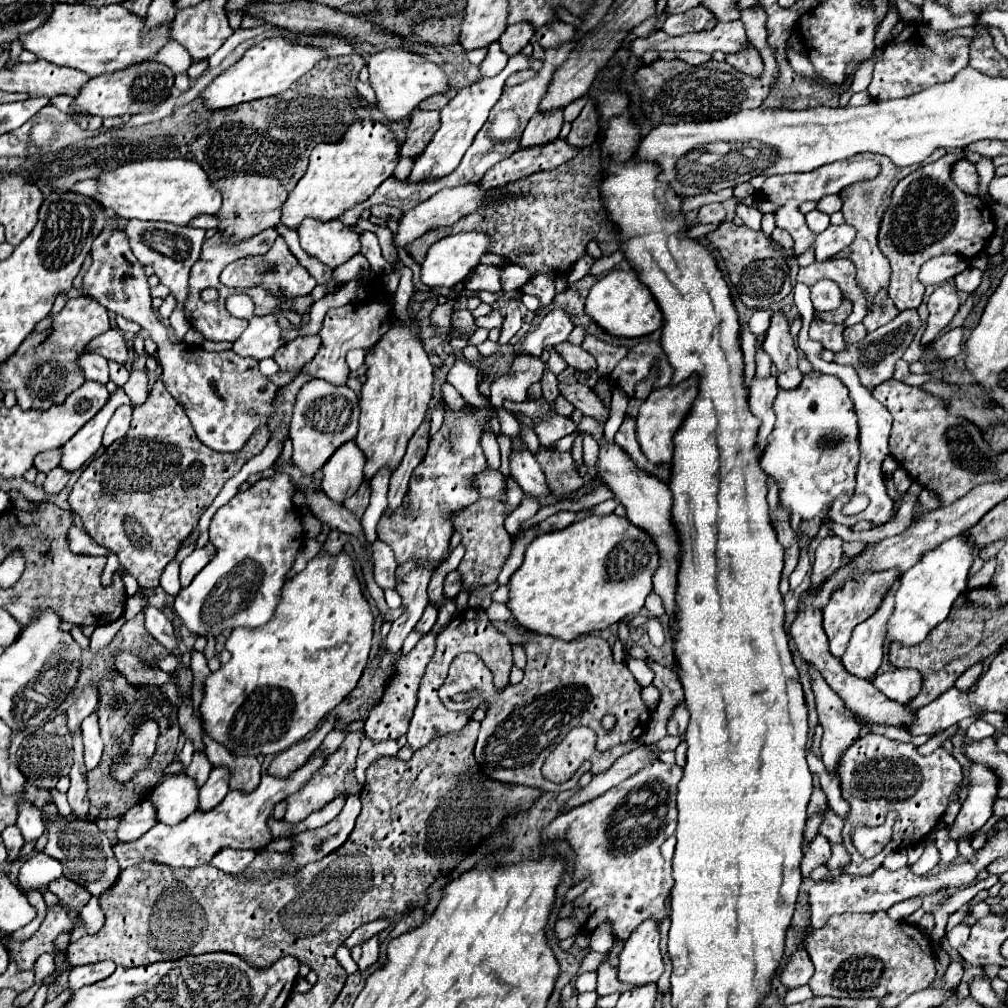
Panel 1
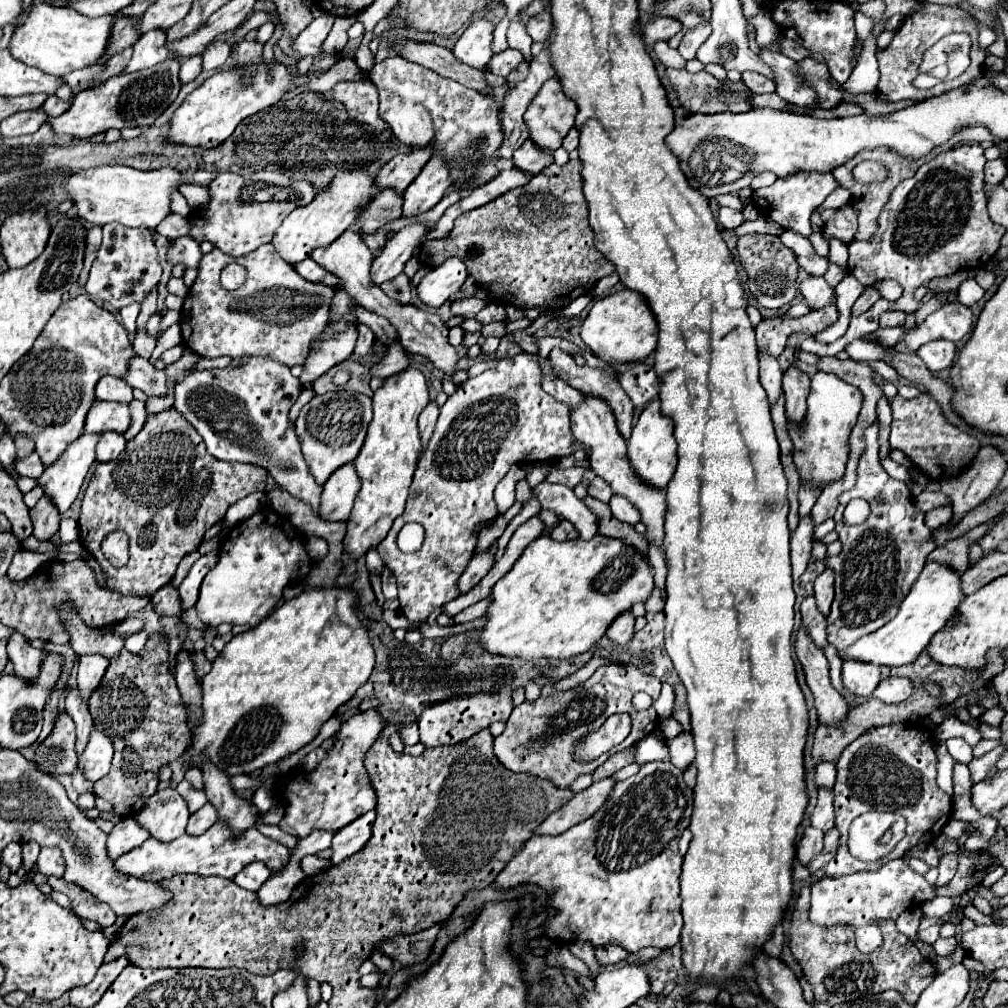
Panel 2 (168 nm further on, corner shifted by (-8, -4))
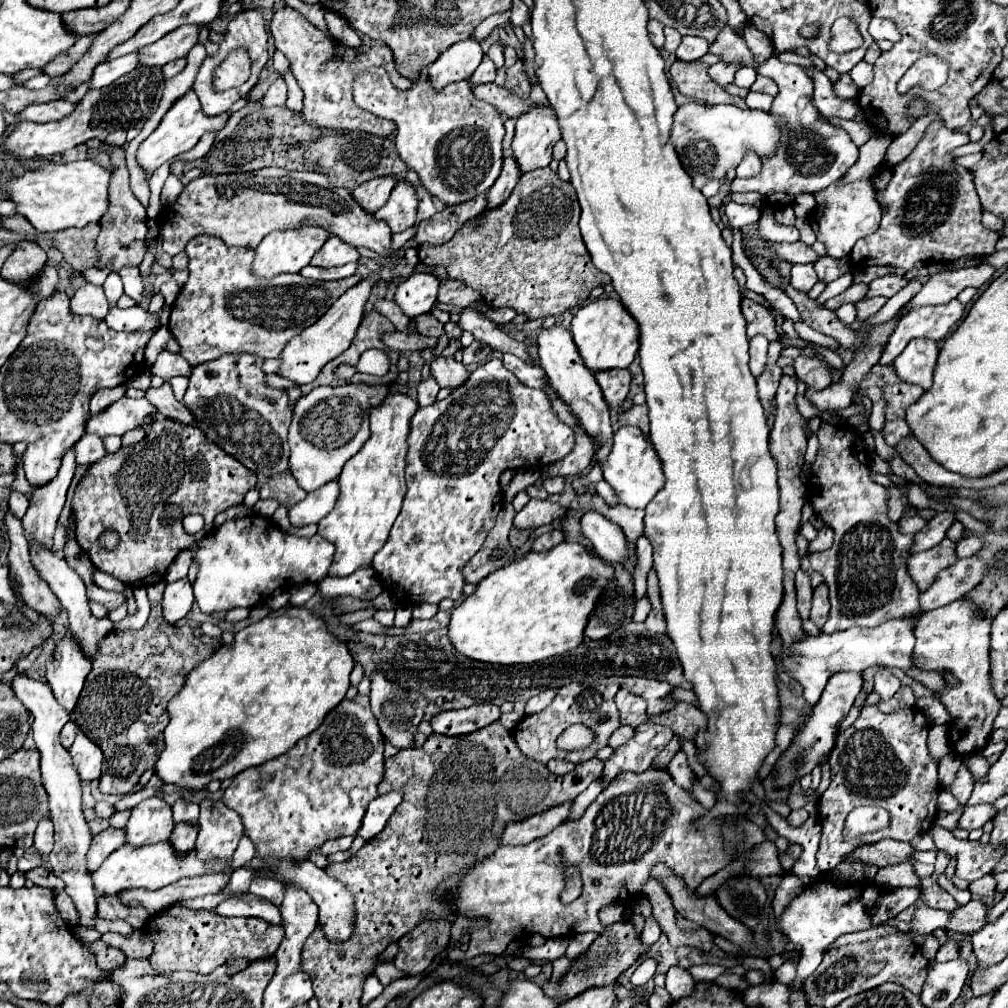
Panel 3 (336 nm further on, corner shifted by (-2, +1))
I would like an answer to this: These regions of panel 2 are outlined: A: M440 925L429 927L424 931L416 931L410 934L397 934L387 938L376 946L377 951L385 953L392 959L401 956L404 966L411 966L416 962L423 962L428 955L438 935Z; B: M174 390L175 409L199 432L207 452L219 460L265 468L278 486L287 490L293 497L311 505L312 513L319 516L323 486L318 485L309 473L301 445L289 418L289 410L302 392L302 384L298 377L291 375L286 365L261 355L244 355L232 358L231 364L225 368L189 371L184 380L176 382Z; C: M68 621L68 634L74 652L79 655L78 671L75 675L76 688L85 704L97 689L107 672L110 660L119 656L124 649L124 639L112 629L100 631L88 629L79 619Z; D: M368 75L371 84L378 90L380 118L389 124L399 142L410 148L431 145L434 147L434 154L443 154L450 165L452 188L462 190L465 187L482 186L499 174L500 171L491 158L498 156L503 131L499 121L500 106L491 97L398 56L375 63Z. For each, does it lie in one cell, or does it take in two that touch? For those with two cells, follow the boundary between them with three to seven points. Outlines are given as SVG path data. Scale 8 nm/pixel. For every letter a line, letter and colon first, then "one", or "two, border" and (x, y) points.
A: one
B: one
C: two, border (79, 656), (81, 654), (98, 653), (109, 660)
D: one

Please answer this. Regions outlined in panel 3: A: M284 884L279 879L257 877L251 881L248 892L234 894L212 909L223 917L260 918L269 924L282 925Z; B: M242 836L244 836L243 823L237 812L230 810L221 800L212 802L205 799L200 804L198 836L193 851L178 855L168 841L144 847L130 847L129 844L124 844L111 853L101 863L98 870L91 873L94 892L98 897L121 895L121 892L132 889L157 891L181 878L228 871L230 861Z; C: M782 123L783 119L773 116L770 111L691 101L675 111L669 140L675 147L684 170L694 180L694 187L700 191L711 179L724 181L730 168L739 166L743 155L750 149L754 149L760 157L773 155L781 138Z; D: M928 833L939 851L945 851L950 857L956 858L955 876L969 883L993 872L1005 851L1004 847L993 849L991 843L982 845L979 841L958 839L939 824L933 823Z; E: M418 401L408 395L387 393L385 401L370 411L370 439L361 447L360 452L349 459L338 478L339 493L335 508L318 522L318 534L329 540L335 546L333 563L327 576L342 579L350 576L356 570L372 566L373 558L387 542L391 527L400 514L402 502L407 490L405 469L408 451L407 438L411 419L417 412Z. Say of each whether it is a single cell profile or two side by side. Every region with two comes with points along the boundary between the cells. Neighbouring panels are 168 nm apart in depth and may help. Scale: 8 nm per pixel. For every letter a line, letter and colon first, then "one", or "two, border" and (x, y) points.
A: two, border (248, 891), (272, 902), (280, 910)
B: two, border (195, 849), (198, 859), (214, 858), (229, 862)
C: one
D: one
E: one

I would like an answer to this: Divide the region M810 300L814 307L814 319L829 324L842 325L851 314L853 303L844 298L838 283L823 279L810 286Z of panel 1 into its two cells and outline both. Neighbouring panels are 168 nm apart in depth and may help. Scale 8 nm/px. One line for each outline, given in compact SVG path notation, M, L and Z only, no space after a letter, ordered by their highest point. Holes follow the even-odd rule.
M823 279L816 281L815 285L810 286L810 300L814 307L814 312L826 312L838 309L844 299L844 293L838 283Z
M844 298L838 309L826 312L814 312L814 319L828 322L829 324L842 325L852 312L853 303L849 298Z

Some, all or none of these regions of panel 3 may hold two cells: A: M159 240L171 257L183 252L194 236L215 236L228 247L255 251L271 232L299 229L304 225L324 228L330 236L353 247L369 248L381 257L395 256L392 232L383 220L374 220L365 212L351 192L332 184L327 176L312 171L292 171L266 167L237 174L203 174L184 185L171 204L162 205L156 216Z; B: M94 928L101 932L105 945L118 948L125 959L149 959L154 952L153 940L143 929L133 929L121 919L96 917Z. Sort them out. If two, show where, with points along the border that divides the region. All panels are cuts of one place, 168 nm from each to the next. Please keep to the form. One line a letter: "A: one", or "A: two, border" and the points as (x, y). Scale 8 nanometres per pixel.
A: one
B: two, border (134, 929), (127, 935), (118, 932), (106, 932), (103, 934)

